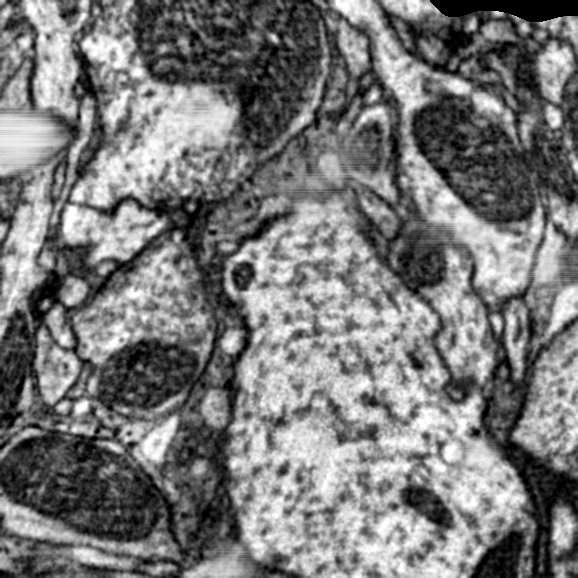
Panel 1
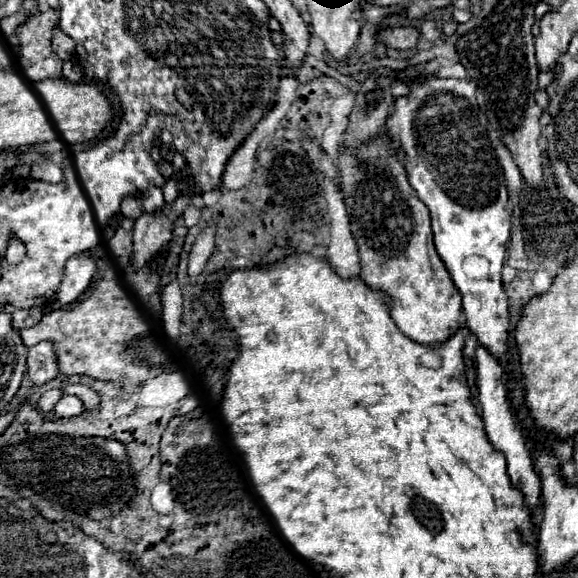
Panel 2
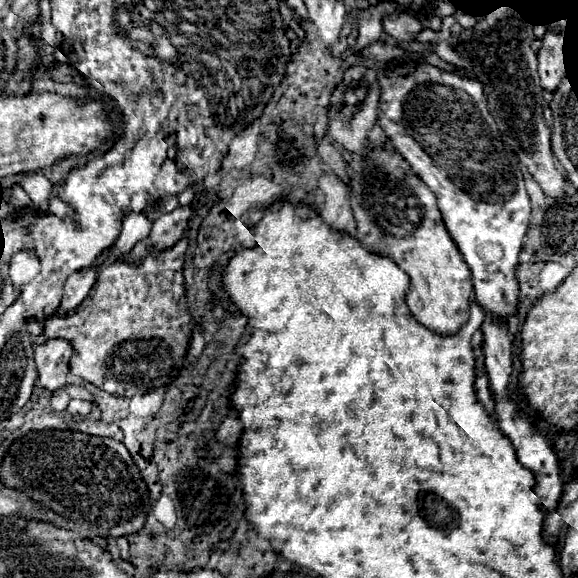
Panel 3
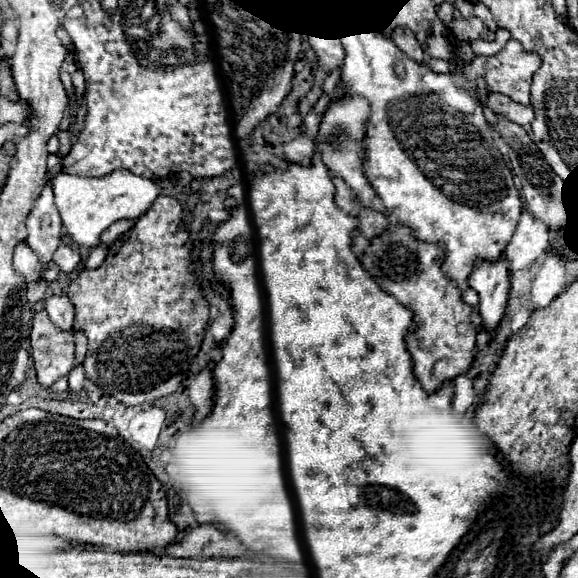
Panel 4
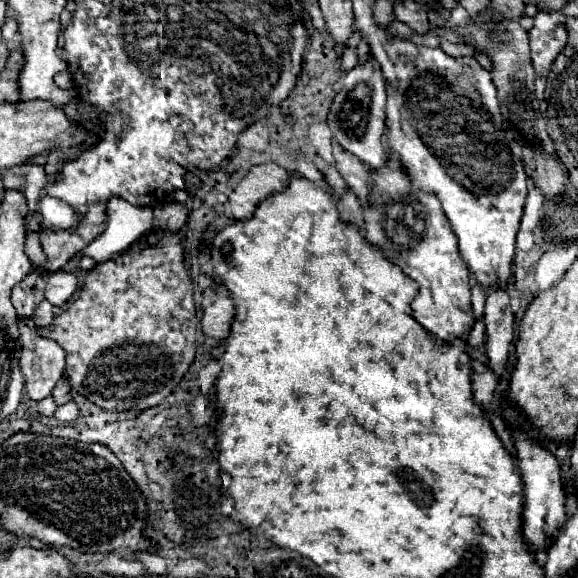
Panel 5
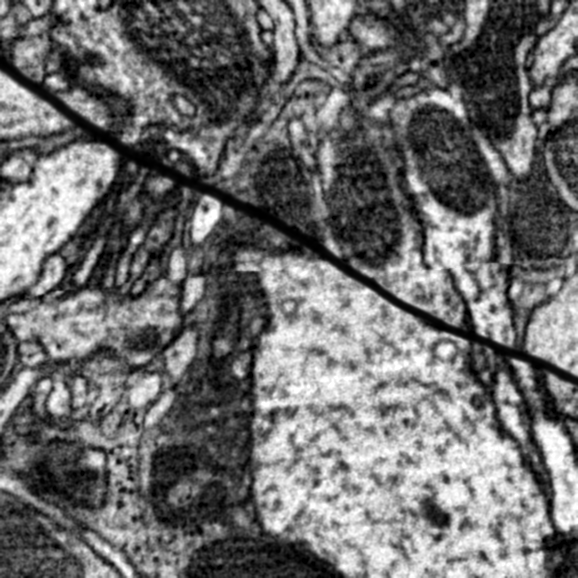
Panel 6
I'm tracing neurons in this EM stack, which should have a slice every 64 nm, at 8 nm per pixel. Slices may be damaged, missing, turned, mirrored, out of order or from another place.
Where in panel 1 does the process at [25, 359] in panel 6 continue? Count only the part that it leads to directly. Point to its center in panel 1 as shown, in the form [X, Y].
[58, 369]

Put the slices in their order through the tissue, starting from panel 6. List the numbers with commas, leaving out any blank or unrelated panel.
6, 2, 3, 5, 1, 4

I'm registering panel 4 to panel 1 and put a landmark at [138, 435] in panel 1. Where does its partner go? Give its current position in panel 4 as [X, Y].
[129, 418]

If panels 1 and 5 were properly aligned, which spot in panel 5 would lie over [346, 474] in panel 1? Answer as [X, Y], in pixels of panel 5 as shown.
[324, 449]

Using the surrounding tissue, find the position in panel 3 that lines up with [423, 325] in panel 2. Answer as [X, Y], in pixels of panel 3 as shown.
[432, 306]

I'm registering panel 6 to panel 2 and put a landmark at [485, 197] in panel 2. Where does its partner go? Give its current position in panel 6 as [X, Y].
[478, 207]

